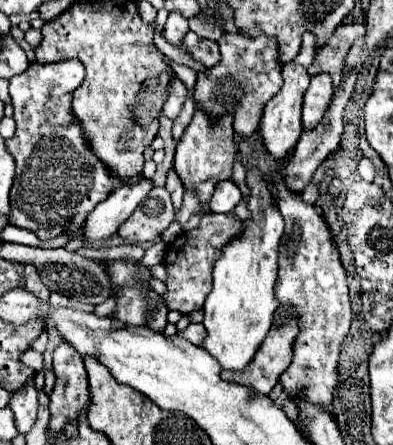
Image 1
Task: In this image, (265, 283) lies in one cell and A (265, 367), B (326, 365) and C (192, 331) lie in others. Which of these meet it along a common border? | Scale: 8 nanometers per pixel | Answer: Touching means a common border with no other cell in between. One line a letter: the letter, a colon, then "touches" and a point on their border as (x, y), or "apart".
A: touches (252, 357)
B: touches (277, 278)
C: touches (204, 335)

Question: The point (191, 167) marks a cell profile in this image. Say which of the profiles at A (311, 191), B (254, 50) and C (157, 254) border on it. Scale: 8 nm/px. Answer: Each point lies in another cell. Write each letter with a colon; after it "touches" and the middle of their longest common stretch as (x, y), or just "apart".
A: apart
B: touches (219, 118)
C: apart

